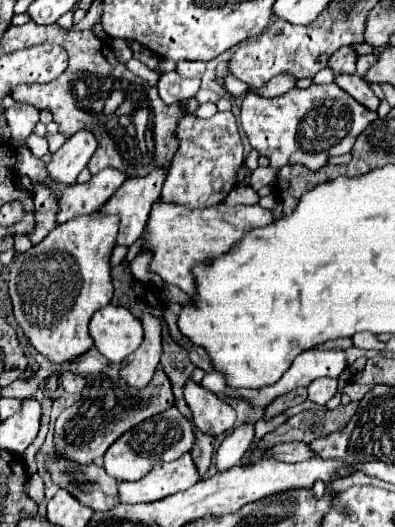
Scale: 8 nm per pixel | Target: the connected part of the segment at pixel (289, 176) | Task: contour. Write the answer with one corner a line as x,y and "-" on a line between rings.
285,165
279,171
279,181
277,181
277,191
279,191
279,197
283,199
283,213
285,215
293,213
301,199
301,193
315,187
317,183
327,181
329,179
327,175
329,175
327,169
311,173
303,165

